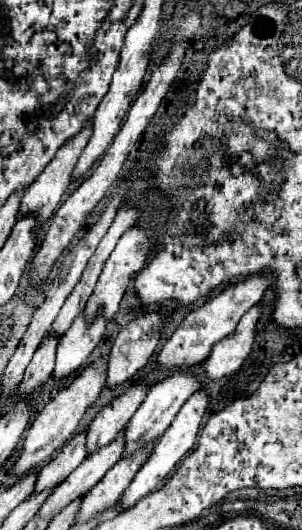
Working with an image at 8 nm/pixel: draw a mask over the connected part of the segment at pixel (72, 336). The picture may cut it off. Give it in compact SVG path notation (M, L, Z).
M80 314L78 320L74 320L74 324L70 326L70 332L66 332L66 336L62 336L62 340L58 342L56 366L52 378L66 380L70 374L74 374L102 340L104 328L106 324L102 324L102 320L98 320L94 328L86 328L86 324L82 324L82 314Z

